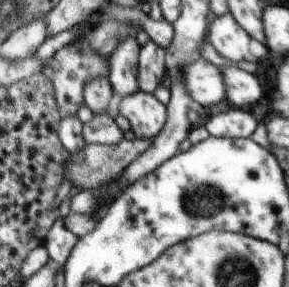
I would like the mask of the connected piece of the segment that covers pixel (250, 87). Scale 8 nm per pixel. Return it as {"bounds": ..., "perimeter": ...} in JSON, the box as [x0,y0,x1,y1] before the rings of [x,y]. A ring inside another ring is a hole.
{"bounds":[221,67,265,108],"perimeter":[[[221,67],[226,73],[226,82],[228,85],[228,99],[235,107],[243,108],[253,107],[261,103],[261,97],[265,95],[261,88],[259,77],[247,73],[239,67]]]}

